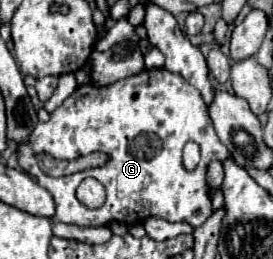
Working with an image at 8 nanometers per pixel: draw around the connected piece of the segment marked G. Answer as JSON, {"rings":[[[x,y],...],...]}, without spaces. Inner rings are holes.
{"rings":[[[165,68],[159,70],[143,70],[141,74],[117,80],[109,86],[93,86],[83,84],[79,86],[49,118],[49,122],[39,122],[29,140],[17,148],[17,162],[19,166],[31,174],[45,190],[55,200],[55,214],[53,222],[67,222],[67,224],[77,224],[77,226],[105,226],[111,222],[123,222],[123,224],[141,224],[145,218],[157,214],[159,218],[165,218],[169,222],[187,222],[193,228],[201,226],[211,210],[211,198],[209,198],[209,184],[207,184],[207,166],[211,160],[225,160],[229,156],[229,150],[221,144],[217,138],[211,118],[207,114],[207,106],[195,86],[191,86],[183,76],[173,74]],[[193,140],[201,148],[201,162],[195,170],[187,172],[181,164],[181,152],[183,146]],[[95,150],[101,150],[111,156],[109,164],[103,168],[93,168],[85,170],[79,174],[63,176],[63,178],[51,178],[45,176],[37,164],[37,154],[51,154],[57,160],[76,160],[79,156],[91,154]],[[87,176],[97,178],[105,190],[107,190],[107,200],[101,208],[87,208],[75,198],[75,188],[79,186],[81,180]]]}

